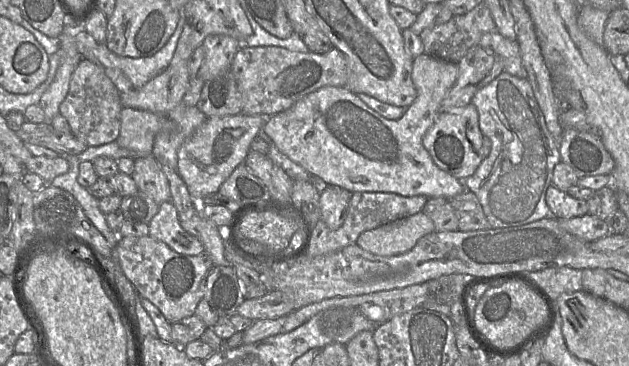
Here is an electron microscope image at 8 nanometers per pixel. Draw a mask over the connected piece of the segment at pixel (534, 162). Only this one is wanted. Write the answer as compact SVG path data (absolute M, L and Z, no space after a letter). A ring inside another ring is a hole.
M502 71L474 94L471 103L477 108L480 130L483 136L490 139L491 149L471 176L459 180L464 183L467 190L477 196L488 222L493 228L503 228L524 225L553 216L546 203L545 194L552 184L553 169L561 161L559 144L546 126L529 80Z

